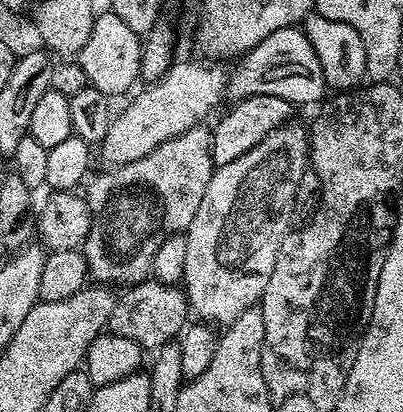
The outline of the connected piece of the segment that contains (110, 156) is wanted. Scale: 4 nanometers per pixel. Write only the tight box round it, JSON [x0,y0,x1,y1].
[100,61,228,167]

